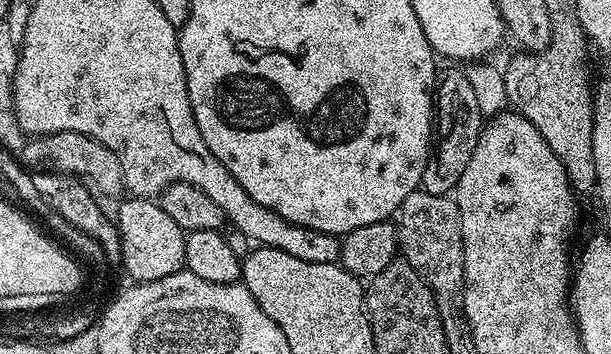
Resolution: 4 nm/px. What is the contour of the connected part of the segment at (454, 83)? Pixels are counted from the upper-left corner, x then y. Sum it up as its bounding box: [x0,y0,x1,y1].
[420,67,486,196]

